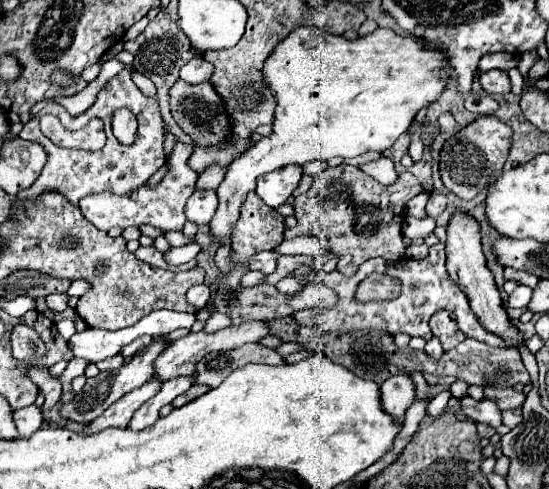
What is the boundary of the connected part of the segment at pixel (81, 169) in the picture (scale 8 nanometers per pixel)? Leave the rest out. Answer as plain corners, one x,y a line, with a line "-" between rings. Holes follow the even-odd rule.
122,70
120,74
116,74
106,84
106,88
100,90
96,102
88,110
84,110
76,118
66,120
66,122
88,122
92,116
100,116
104,120
104,130
106,130
106,138
108,138
106,146
102,150
96,150
96,152
64,150
64,148
56,146
48,136
44,136
42,130
40,130
40,118
44,114
58,114
58,108
64,108
64,106
60,106
58,102
48,102
28,124
24,124
24,130
20,132
20,136
26,138
26,140
40,140
40,144
46,148
46,154
48,154
48,162
46,162
40,178
30,188
22,190
16,196
20,202
38,200
46,192
58,192
72,204
78,204
84,196
102,194
102,192
112,192
112,194
118,194
118,196
132,194
136,188
144,186
146,180
166,162
166,156
164,156
164,150
162,150
164,122
162,122
162,116
160,116
160,110
158,110
158,100
146,98
140,92
140,88
132,82
128,70
-
118,108
128,108
138,118
138,134
136,134
134,144
124,146
112,134
110,120
112,120
114,110
118,110

